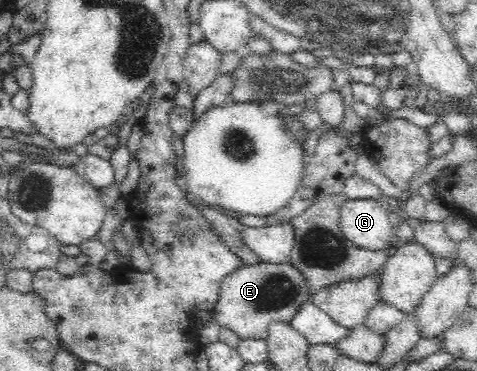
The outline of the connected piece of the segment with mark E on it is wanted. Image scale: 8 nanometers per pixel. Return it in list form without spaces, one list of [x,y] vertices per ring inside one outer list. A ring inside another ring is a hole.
[[[289,262],[243,264],[223,280],[218,301],[214,305],[215,316],[219,325],[231,327],[241,338],[267,339],[271,323],[291,321],[303,303],[312,301],[313,294],[305,272]]]

